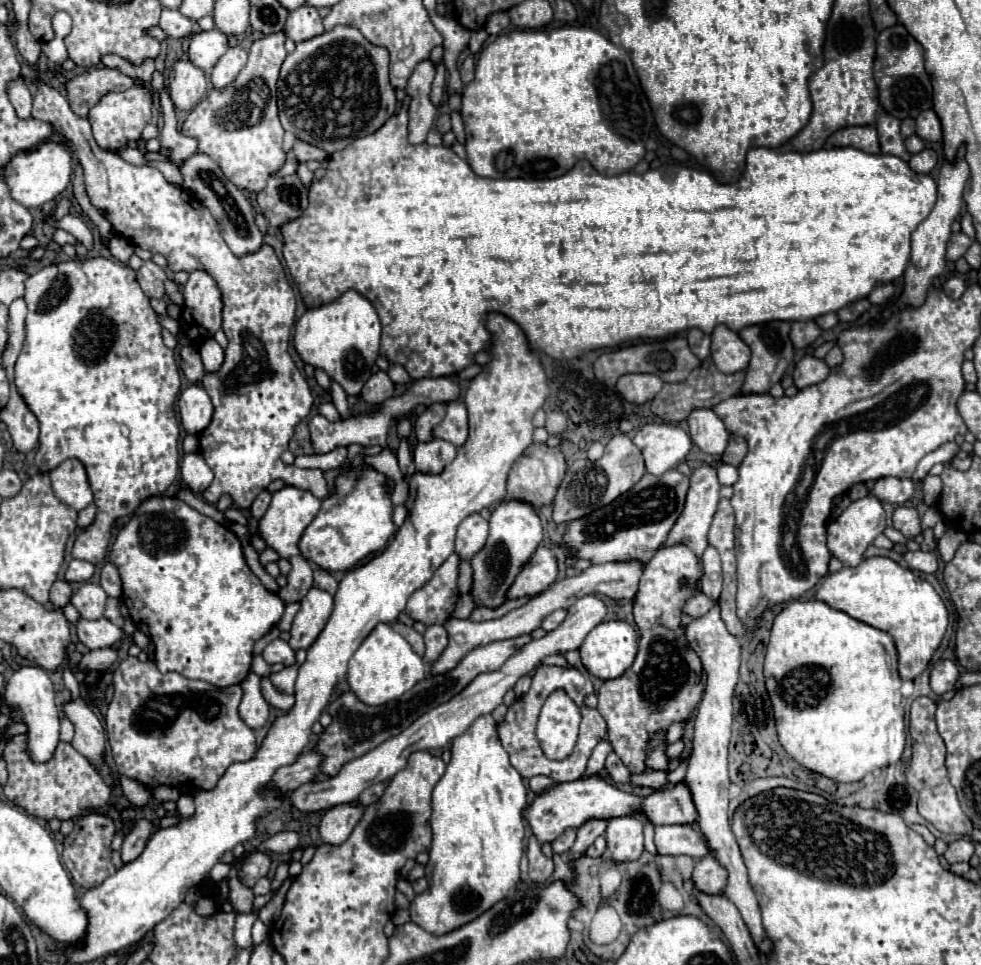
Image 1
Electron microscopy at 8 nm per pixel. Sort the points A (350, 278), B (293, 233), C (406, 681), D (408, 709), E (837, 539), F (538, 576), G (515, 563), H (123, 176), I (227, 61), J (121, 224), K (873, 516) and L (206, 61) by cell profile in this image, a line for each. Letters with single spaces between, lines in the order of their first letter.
A B
C
D
E K
F
G
H J
I
L

